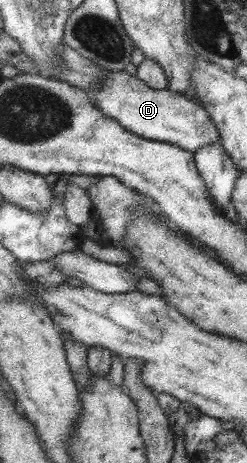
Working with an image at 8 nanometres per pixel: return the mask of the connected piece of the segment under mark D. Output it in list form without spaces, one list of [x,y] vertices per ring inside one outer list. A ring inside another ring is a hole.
[[[111,72],[91,89],[85,89],[103,115],[117,120],[127,131],[143,139],[175,144],[183,151],[194,152],[211,142],[219,142],[218,130],[201,104],[191,95],[147,87],[143,80],[127,72]]]

